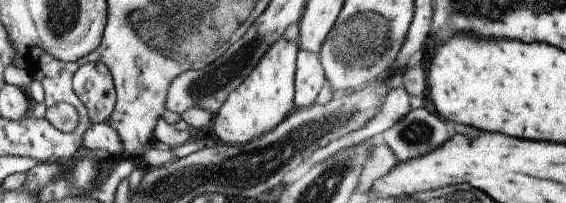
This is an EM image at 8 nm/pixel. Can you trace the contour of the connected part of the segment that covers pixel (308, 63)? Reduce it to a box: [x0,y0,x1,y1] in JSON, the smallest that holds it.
[296,51,330,109]

